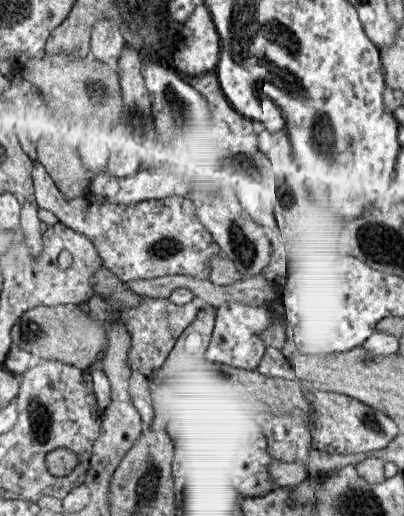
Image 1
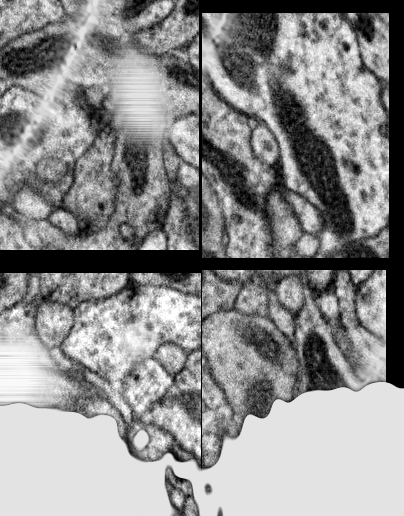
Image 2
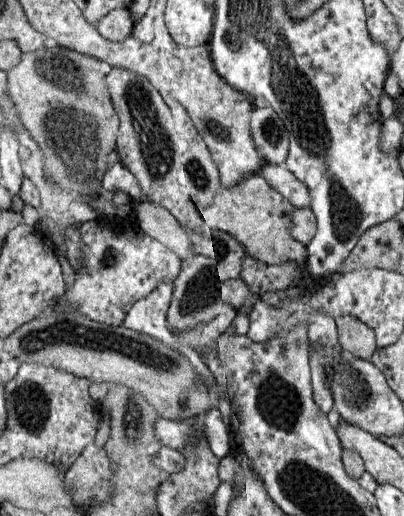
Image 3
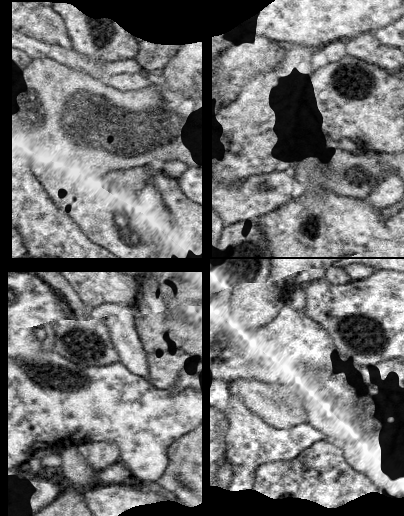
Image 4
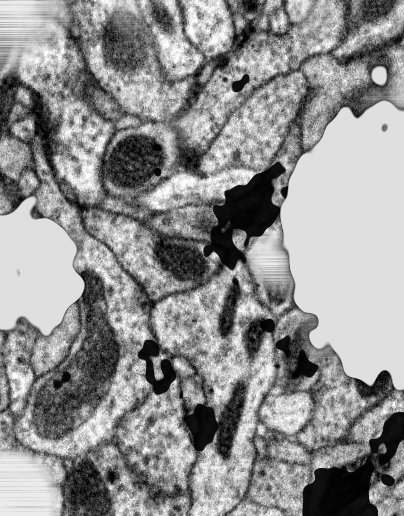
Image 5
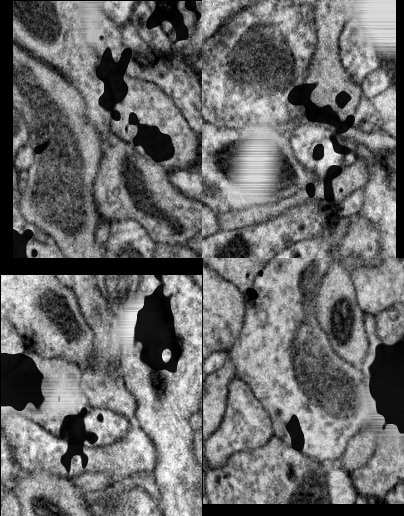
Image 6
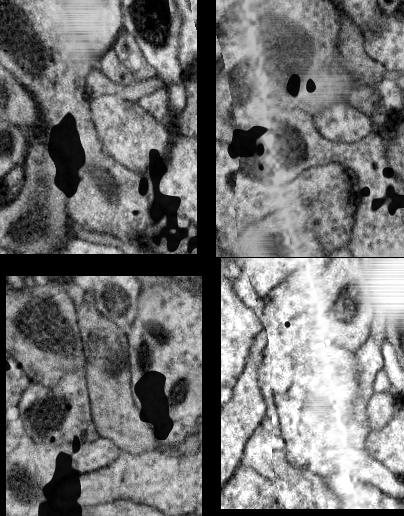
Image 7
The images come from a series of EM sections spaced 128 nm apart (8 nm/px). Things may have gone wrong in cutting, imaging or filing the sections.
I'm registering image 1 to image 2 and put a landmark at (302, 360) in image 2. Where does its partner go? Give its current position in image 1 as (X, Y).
(115, 96)

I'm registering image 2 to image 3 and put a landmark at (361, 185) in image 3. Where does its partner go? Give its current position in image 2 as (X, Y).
(353, 204)

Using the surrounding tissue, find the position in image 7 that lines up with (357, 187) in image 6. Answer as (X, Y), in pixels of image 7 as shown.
(374, 159)

